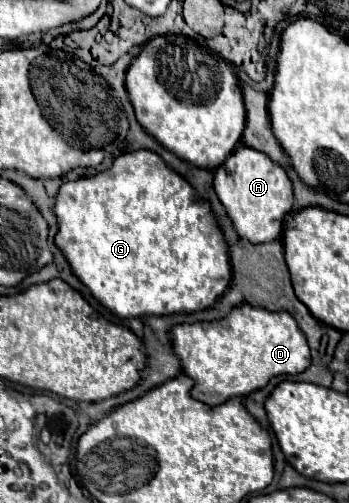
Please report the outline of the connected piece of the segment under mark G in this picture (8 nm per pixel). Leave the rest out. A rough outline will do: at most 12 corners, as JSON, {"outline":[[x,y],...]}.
{"outline":[[154,151],[64,183],[54,243],[118,317],[230,283],[210,203]]}

